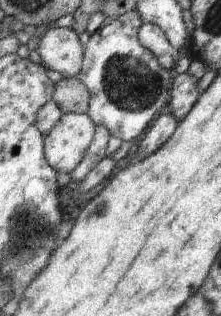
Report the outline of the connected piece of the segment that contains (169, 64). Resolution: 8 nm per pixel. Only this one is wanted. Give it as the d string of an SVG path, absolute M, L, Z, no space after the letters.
M143 23L138 30L139 42L150 50L159 64L167 70L173 70L173 56L178 54L178 50L171 46L165 33L157 26L151 23Z

